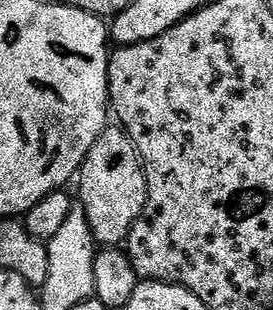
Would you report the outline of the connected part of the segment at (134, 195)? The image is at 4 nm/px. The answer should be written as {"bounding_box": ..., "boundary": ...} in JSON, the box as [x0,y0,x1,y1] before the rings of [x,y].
{"bounding_box":[80,127,146,247],"boundary":[[[107,127],[100,139],[92,143],[92,151],[88,151],[80,170],[81,181],[80,202],[87,212],[97,244],[102,247],[121,246],[129,238],[131,229],[146,206],[146,173],[125,129]]]}

